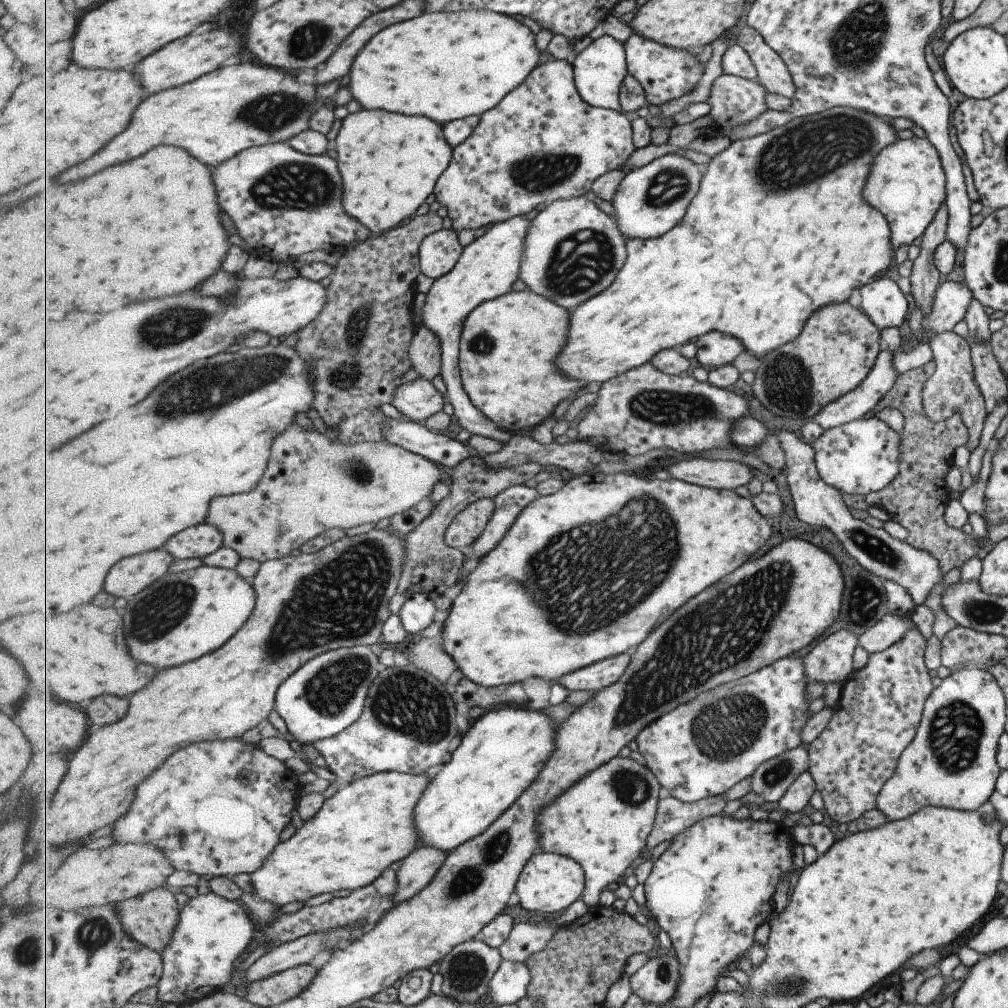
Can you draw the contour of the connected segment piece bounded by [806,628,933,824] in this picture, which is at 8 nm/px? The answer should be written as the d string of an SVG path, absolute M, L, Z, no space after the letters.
M911 628L903 638L877 653L869 653L866 663L849 675L842 684L840 700L821 733L806 745L807 772L813 779L815 791L823 801L822 811L837 824L849 824L861 814L876 808L876 796L888 778L893 776L901 752L913 740L923 703L933 686L924 663L926 640L919 629Z

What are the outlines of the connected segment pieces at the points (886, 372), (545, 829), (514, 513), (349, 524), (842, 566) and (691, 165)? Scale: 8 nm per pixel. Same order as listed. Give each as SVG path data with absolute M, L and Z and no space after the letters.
M880 350L866 378L853 391L827 404L813 416L812 421L827 430L860 419L869 410L875 410L877 402L893 388L897 378L892 365L893 353Z
M617 756L539 812L542 850L569 856L583 866L587 886L582 899L589 906L599 905L603 890L617 883L643 855L658 816L659 794L659 779L647 765Z
M525 485L513 486L501 492L494 498L496 509L491 522L487 524L486 531L474 542L467 558L478 561L489 552L493 552L497 544L507 536L511 526L517 522L521 512L539 497L536 487L529 488Z
M291 424L281 436L275 438L271 464L253 492L215 498L206 523L223 532L224 546L236 550L243 559L258 560L260 563L280 559L331 528L351 530L355 526L377 524L385 518L410 511L427 500L439 482L448 480L438 463L389 441L347 446L340 445L338 440L333 442L327 435Z
M833 538L833 560L839 564L839 570L841 570L841 576L843 576L843 592L841 592L839 620L841 620L841 624L843 624L843 628L845 628L847 632L852 632L855 636L859 636L860 634L863 634L865 630L871 628L876 622L879 622L885 613L903 618L913 612L915 605L913 604L911 597L903 590L903 588L901 588L901 586L899 586L899 584L895 584L895 582L891 582L891 580L885 580L885 582L883 582L881 578L877 578L875 574L867 572L865 568L858 562L855 562L855 560L845 552L845 548L837 542L837 538Z
M675 153L666 154L642 168L627 173L611 203L615 209L614 218L626 241L633 238L649 240L665 236L685 218L701 188L706 167L694 162L694 154L686 153L684 157Z

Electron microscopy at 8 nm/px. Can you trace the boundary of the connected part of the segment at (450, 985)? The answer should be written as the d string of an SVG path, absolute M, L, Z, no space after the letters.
M482 937L471 939L456 946L439 962L441 964L440 975L444 979L443 992L457 1002L471 1002L471 1004L481 1002L484 994L485 996L489 994L491 979L499 970L503 960L500 949L487 944Z

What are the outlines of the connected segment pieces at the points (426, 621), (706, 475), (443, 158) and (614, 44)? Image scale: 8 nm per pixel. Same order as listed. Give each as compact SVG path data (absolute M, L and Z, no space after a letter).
M419 593L408 597L398 615L401 616L408 633L418 634L433 624L435 612L437 604L434 600L425 593Z
M696 458L672 464L668 471L672 478L712 489L731 489L748 486L755 478L750 466L733 460Z
M367 108L344 118L335 144L336 159L343 176L345 212L349 216L355 216L375 236L391 231L391 228L403 224L407 218L415 216L421 204L433 194L439 178L450 167L455 150L445 138L444 126L439 122L433 122L425 116L409 116Z
M603 35L592 41L573 60L571 63L574 65L575 86L583 100L591 106L621 111L620 92L629 74L626 44L615 40L613 36Z

